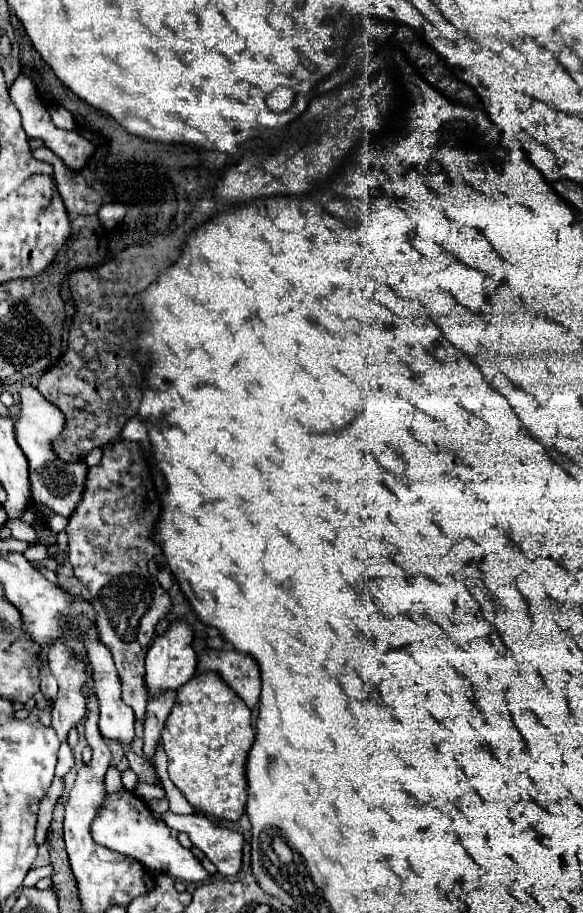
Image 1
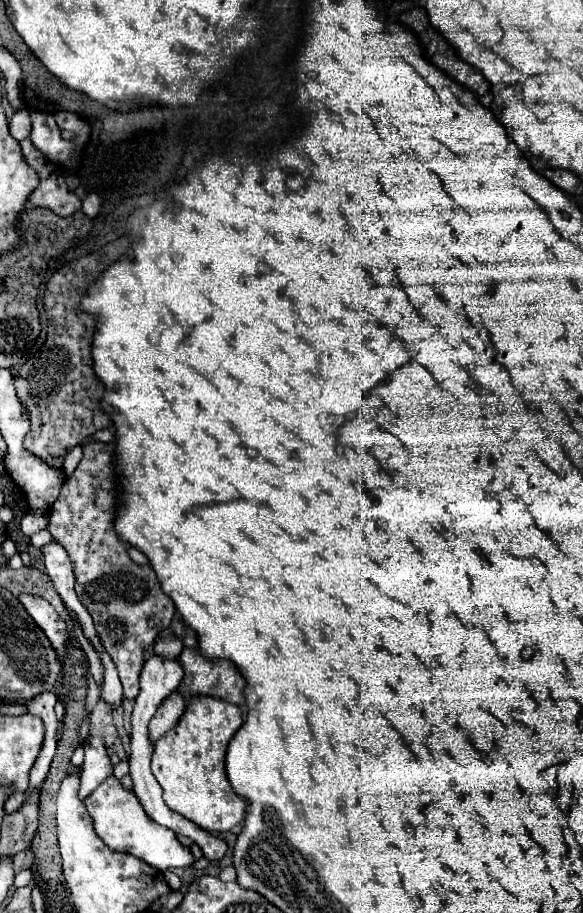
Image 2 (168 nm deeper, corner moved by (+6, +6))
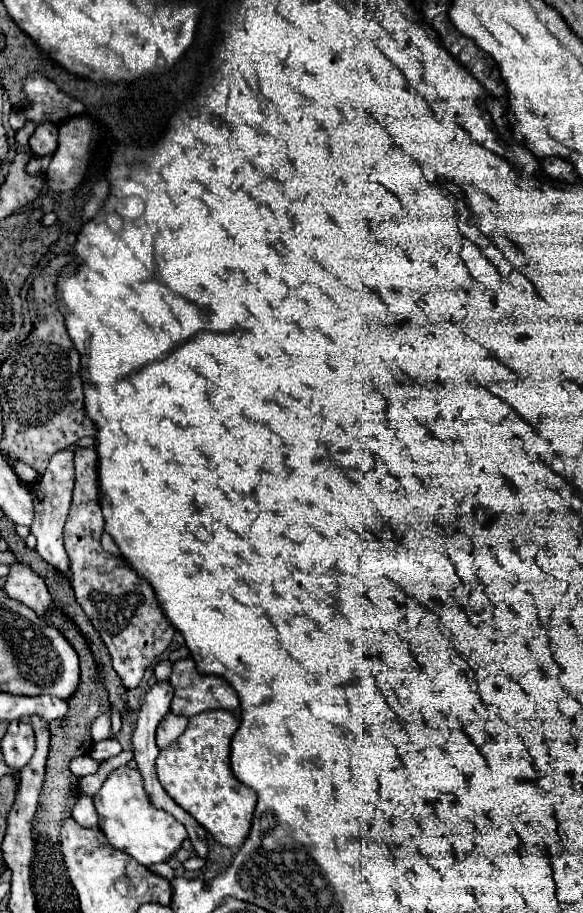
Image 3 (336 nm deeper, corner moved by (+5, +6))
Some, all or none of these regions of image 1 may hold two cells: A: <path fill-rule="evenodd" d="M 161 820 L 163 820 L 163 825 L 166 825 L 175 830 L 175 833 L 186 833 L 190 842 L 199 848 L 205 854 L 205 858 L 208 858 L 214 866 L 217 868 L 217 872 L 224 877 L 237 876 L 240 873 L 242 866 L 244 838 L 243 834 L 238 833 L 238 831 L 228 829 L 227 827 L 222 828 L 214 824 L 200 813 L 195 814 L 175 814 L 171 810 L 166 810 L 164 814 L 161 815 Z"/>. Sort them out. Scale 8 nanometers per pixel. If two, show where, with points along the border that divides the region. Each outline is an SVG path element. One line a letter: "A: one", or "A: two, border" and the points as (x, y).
A: one

